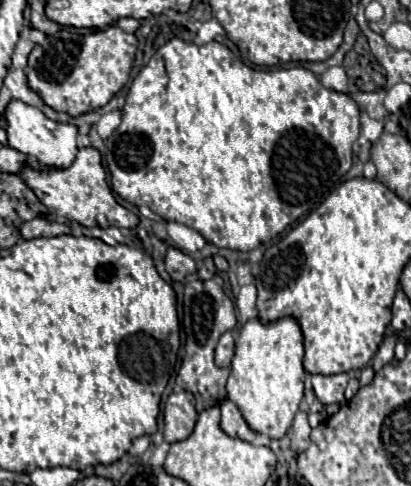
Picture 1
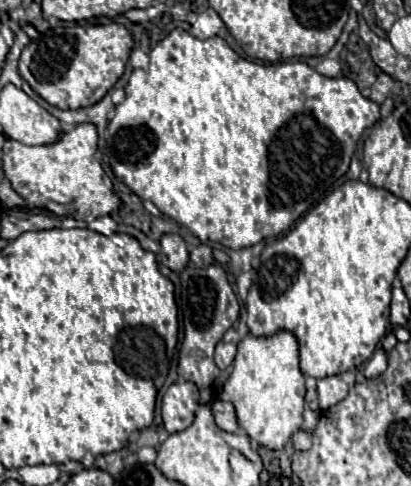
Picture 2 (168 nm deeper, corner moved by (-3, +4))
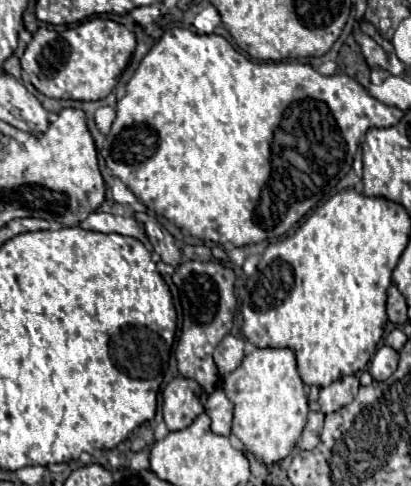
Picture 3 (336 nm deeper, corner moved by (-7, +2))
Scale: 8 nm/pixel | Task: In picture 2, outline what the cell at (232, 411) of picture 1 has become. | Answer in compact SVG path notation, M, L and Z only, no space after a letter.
M213 399L211 401L211 411L215 417L215 423L219 429L227 431L227 433L235 433L239 429L237 425L237 415L231 403L223 403L221 399Z

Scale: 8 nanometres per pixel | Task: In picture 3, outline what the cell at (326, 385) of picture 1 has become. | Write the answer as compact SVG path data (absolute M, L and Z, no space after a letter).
M343 377L333 381L329 387L323 387L319 393L319 405L325 415L341 409L343 405L351 403L359 389L357 377Z

